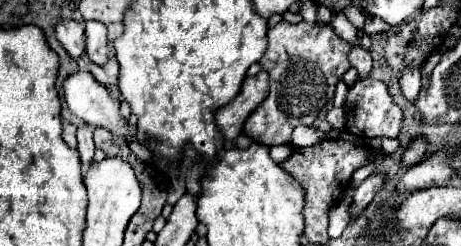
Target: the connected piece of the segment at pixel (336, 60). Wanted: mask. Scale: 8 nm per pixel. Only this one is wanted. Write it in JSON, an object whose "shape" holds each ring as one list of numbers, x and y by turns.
{"shape":[[279,21,269,29,269,47,261,57,261,67,269,73,267,99,247,117,243,133,267,147,291,143,291,133,297,125,313,125,319,111,335,95,337,81,351,67,349,55,351,43,341,39,331,25,307,23,297,25]]}

